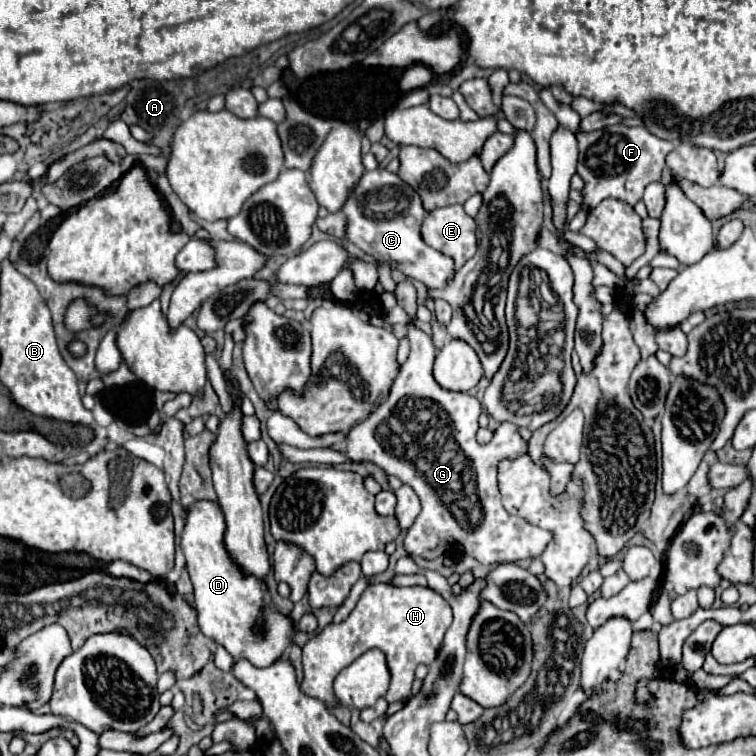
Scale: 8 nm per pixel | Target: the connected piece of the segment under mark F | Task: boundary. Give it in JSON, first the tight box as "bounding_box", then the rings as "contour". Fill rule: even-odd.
{"bounding_box":[540,88,674,210],"contour":[[[542,88],[540,90],[542,102],[550,108],[550,112],[558,118],[558,122],[576,134],[578,138],[578,166],[576,172],[584,180],[582,188],[582,210],[592,210],[596,204],[600,204],[604,198],[616,198],[620,202],[626,202],[628,206],[636,206],[636,202],[642,200],[642,192],[650,182],[658,182],[666,154],[674,148],[672,142],[662,140],[654,134],[650,134],[644,126],[640,128],[628,128],[622,124],[606,126],[596,132],[580,132],[578,122],[580,116],[570,106],[560,106],[552,92]]]}

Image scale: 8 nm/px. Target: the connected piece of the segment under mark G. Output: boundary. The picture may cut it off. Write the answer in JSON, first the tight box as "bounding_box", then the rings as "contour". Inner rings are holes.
{"bounding_box":[266,324,550,566],"contour":[[[408,324],[408,340],[410,356],[400,368],[390,396],[370,414],[370,418],[354,426],[350,434],[310,438],[306,432],[298,430],[294,420],[278,414],[276,410],[266,422],[268,436],[274,442],[284,442],[296,448],[340,450],[352,460],[372,462],[386,474],[412,486],[420,496],[422,512],[406,532],[404,548],[408,554],[434,560],[448,548],[462,546],[468,556],[486,566],[538,558],[546,548],[546,542],[550,542],[550,532],[508,514],[502,506],[496,482],[498,462],[526,452],[526,442],[520,438],[518,426],[502,422],[498,432],[494,432],[494,438],[486,446],[480,446],[476,442],[480,402],[466,392],[446,390],[434,380],[432,364],[436,350],[428,334],[418,330],[414,324]],[[384,448],[388,448],[390,458],[384,458]]]}

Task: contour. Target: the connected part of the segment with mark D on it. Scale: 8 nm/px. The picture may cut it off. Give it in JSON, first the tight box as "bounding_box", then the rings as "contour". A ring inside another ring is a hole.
{"bounding_box":[180,500,294,668],"contour":[[[196,500],[194,504],[190,504],[186,508],[186,520],[184,520],[184,528],[180,534],[180,548],[184,552],[186,570],[190,574],[192,586],[194,586],[194,604],[196,604],[196,612],[198,612],[198,626],[208,638],[222,644],[236,660],[246,658],[254,666],[260,666],[260,668],[270,666],[274,660],[278,660],[284,654],[284,650],[288,646],[288,636],[294,636],[294,626],[292,626],[290,618],[282,616],[278,610],[274,610],[268,604],[266,586],[262,582],[258,582],[258,578],[238,574],[238,566],[234,566],[234,562],[230,562],[230,556],[226,554],[226,546],[222,546],[224,530],[226,530],[224,514],[218,508],[218,504],[214,504],[212,500]],[[260,608],[262,608],[262,616],[264,616],[262,632],[258,632],[254,628],[256,620],[260,616]]]}

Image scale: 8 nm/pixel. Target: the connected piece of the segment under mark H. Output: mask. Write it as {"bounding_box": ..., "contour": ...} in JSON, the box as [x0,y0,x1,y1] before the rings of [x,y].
{"bounding_box":[302,584,452,704],"contour":[[[372,584],[364,590],[358,604],[350,616],[338,624],[328,624],[322,632],[312,636],[302,648],[304,682],[302,692],[326,702],[334,702],[332,682],[338,672],[352,664],[364,652],[378,648],[386,656],[390,670],[388,704],[410,698],[410,688],[414,682],[414,670],[418,664],[430,664],[440,650],[444,632],[452,622],[450,604],[428,586],[396,588],[388,584]]]}

